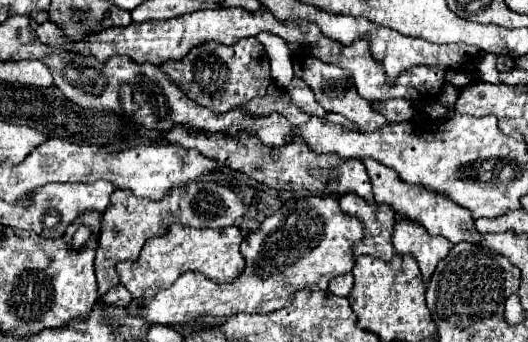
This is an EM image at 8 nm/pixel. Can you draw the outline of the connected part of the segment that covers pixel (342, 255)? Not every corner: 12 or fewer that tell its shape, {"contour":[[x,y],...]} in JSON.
{"contour":[[307,197],[243,239],[243,273],[183,273],[129,315],[271,313],[353,269],[363,225]]}

